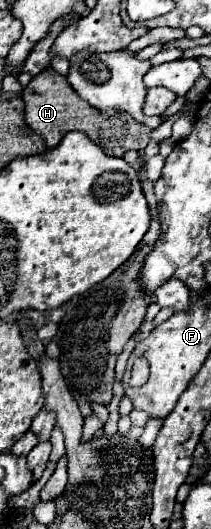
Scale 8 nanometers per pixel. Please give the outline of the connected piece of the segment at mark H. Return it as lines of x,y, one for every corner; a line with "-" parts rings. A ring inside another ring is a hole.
42,72
30,80
30,84
22,92
24,100
24,116
26,124
44,138
48,148
58,146
58,142
64,138
64,134
78,130
84,132
96,146
100,146
110,156
122,156
126,150
142,150
150,142
148,132
150,128
136,122
130,114
122,110
96,110
88,102
84,102
74,88
70,88
66,76
60,76
58,72

